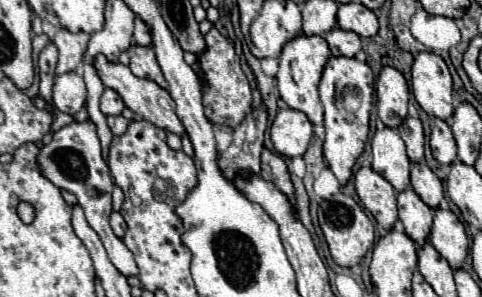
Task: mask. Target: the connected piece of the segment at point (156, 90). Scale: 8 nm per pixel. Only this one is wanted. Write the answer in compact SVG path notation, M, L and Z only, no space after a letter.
M98 55L98 59L94 59L94 67L98 69L98 75L100 75L102 83L106 87L114 89L122 97L122 101L126 103L126 107L132 109L136 115L140 115L142 119L150 121L152 125L156 125L156 127L160 127L164 131L170 131L170 133L174 133L178 137L184 137L186 135L184 125L182 125L182 121L176 115L174 99L170 97L170 93L166 89L158 87L156 83L150 83L150 79L140 79L140 77L132 75L132 71L126 65L122 65L122 63L110 63L102 55Z

